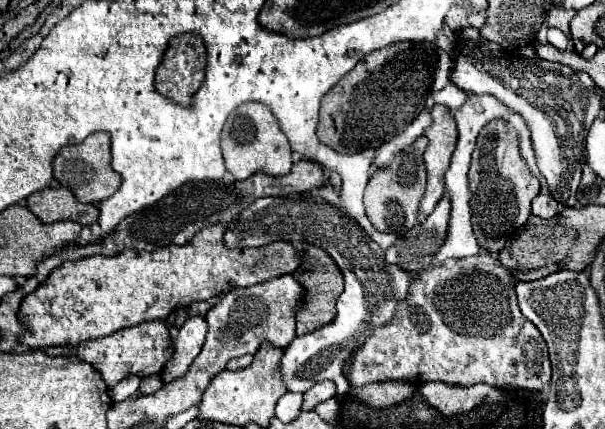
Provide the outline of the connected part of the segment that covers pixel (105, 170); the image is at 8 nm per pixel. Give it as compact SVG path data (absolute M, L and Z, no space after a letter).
M105 131L91 133L83 143L79 145L67 145L59 149L59 153L53 157L53 177L67 189L75 193L75 199L81 203L99 203L107 197L111 197L119 185L121 179L113 173L111 165L111 139Z

